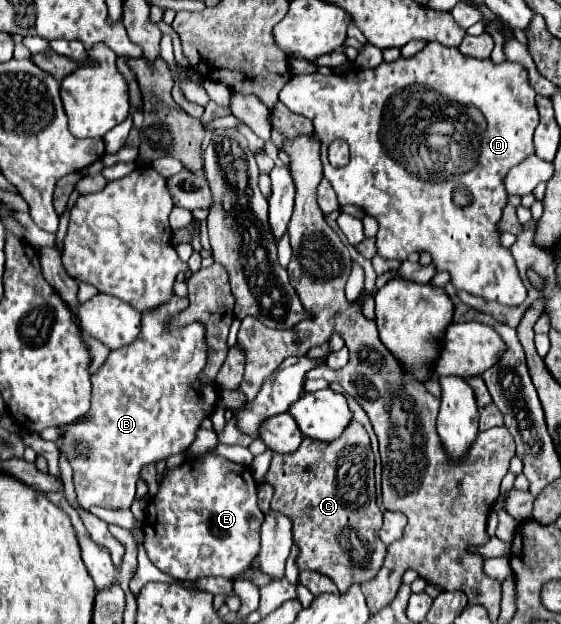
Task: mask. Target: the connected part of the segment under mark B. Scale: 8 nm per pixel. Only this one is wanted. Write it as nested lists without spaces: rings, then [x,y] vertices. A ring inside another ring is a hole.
[[[176,296],[172,298],[170,304],[164,304],[162,308],[154,310],[154,312],[144,312],[142,314],[142,332],[138,336],[136,342],[124,346],[124,348],[118,348],[118,350],[112,350],[106,364],[90,378],[92,380],[92,408],[90,408],[90,418],[84,420],[84,422],[72,422],[72,424],[66,424],[66,434],[62,438],[62,450],[68,454],[70,458],[70,464],[74,466],[74,490],[76,490],[76,500],[82,508],[90,508],[90,506],[104,506],[104,508],[118,508],[118,510],[128,510],[130,504],[134,502],[134,496],[136,496],[136,482],[140,480],[140,468],[146,466],[146,464],[152,464],[152,462],[158,462],[162,458],[168,458],[168,456],[174,456],[174,454],[180,454],[184,452],[186,448],[190,448],[190,444],[194,442],[194,436],[196,436],[196,430],[200,428],[200,422],[210,416],[214,410],[216,410],[216,404],[218,404],[218,388],[216,386],[200,386],[198,382],[198,374],[202,372],[202,368],[206,366],[206,338],[204,338],[204,326],[194,322],[194,324],[188,324],[188,326],[180,326],[180,328],[170,328],[170,318],[182,310],[182,304],[180,308],[176,306]]]

